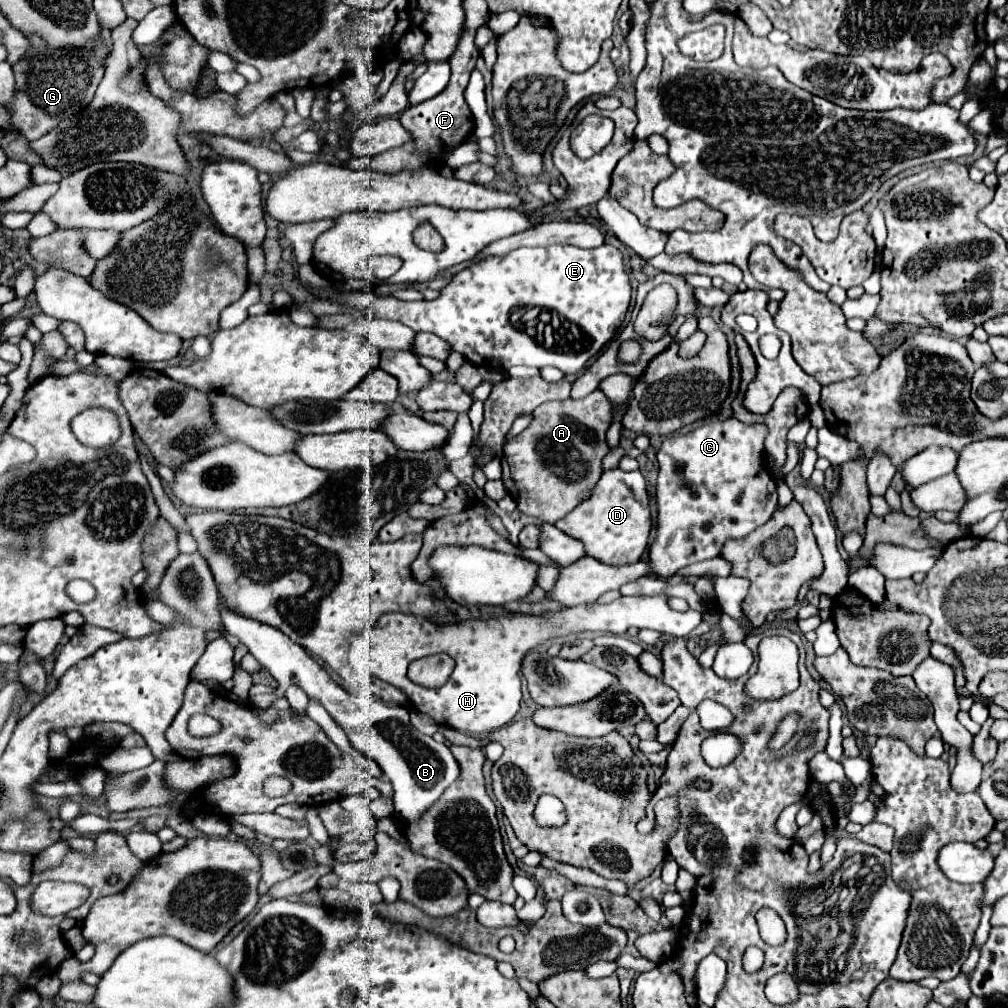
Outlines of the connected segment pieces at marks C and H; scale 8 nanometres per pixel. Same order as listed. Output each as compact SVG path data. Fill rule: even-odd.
M703 419L689 433L675 433L663 441L657 453L657 535L649 547L649 565L655 577L667 579L689 563L715 559L727 539L745 537L771 519L777 507L777 487L771 471L763 467L763 439L765 427L745 425L737 419Z
M621 597L609 605L601 603L591 603L591 605L579 605L579 607L569 607L569 609L559 609L559 611L547 611L541 615L525 615L525 613L515 613L515 615L503 615L503 617L491 617L491 619L467 619L461 623L445 623L437 625L429 621L427 617L417 617L417 615L405 615L405 613L383 613L379 621L371 627L371 639L377 643L373 653L379 657L379 679L391 683L393 687L401 689L409 701L411 707L419 713L429 715L439 727L451 727L461 733L469 735L481 735L481 733L491 733L499 727L505 727L507 723L513 721L515 713L519 711L519 701L521 701L521 679L519 679L519 661L529 649L535 649L543 645L549 639L557 637L567 637L575 633L615 633L623 635L629 627L647 627L647 629L657 629L663 635L669 637L683 637L691 629L695 629L701 623L701 613L697 611L673 611L667 605L667 597ZM435 653L447 653L455 661L455 669L449 677L449 681L443 687L437 689L425 689L415 685L413 681L407 679L407 667L411 661L429 657Z

